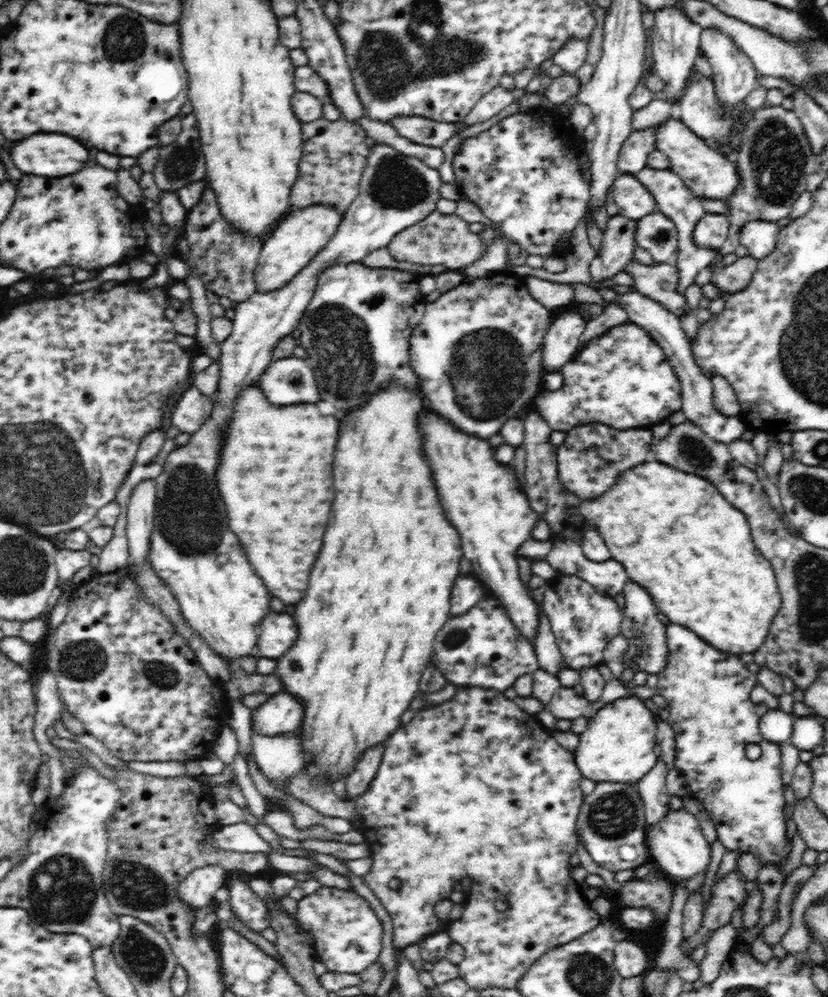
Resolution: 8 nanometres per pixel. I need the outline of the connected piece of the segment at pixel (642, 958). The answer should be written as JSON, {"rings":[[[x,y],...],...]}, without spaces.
{"rings":[[[626,940],[614,947],[614,967],[624,979],[643,976],[653,967],[653,958],[648,958],[648,950],[640,942]]]}

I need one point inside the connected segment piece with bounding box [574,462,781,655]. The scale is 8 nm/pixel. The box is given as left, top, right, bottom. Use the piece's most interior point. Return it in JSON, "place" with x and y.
{"place":[673,532]}

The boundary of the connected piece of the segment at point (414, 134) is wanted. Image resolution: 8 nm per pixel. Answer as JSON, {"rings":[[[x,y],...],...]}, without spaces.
{"rings":[[[396,116],[390,124],[410,142],[432,148],[442,148],[459,126],[459,123],[438,122],[421,116]]]}

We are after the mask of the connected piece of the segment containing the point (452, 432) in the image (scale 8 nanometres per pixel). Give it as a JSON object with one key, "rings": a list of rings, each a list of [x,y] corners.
{"rings":[[[428,406],[420,414],[420,432],[438,498],[450,524],[460,534],[464,556],[472,562],[476,578],[492,590],[497,602],[508,611],[522,637],[532,642],[538,626],[538,605],[530,597],[529,585],[526,587],[518,576],[516,552],[532,538],[532,529],[542,516],[531,507],[525,490],[520,488],[512,462],[496,462],[496,450],[487,440],[461,432]]]}

